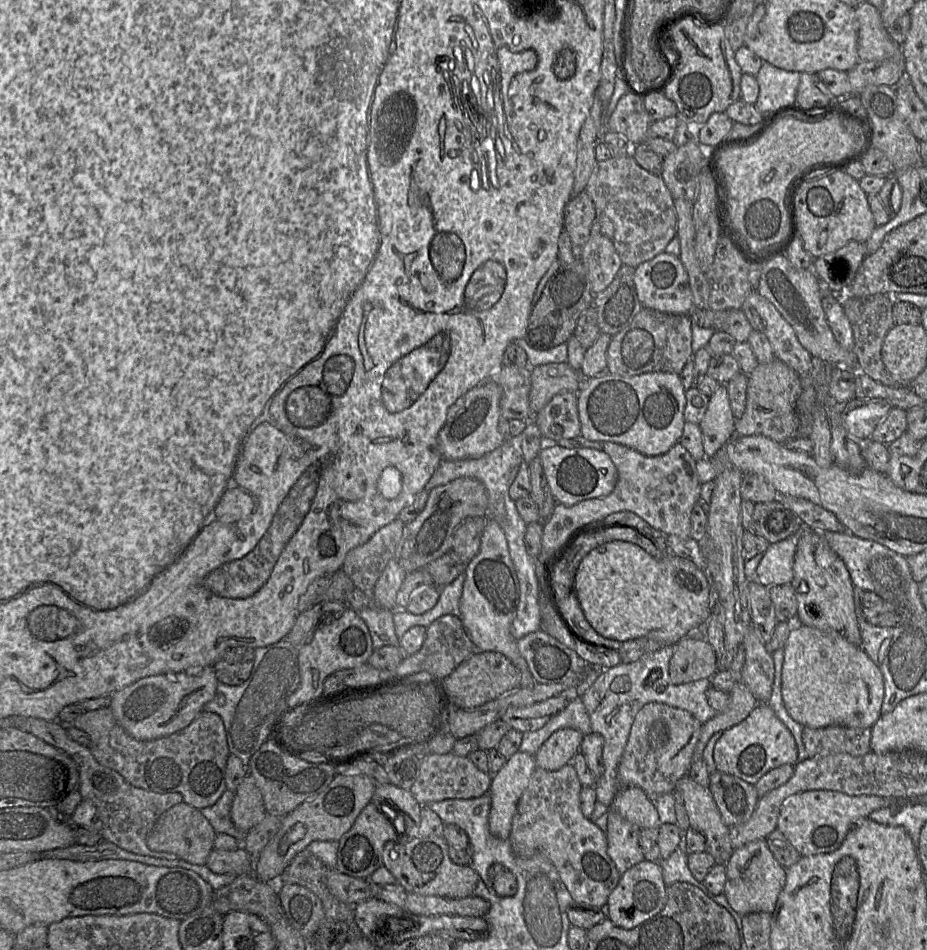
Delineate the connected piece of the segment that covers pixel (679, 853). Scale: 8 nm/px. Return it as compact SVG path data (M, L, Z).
M678 847L667 859L661 859L659 861L659 865L662 868L663 880L666 886L675 882L690 883L698 887L704 894L726 910L732 909L725 895L713 894L702 882L699 882L694 878L687 864L688 853L689 852L684 852Z

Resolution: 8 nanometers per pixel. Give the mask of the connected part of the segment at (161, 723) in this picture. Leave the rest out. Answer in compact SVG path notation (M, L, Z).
M213 666L198 669L200 673L196 675L180 672L148 676L113 693L109 707L115 719L139 741L158 739L184 729L216 694L218 680Z

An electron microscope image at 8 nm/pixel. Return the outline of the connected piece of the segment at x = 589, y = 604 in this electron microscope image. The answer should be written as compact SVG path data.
M624 541L605 543L590 551L576 571L573 592L592 628L604 638L622 643L648 637L664 646L674 646L696 628L704 626L710 616L711 580L700 564L673 554L655 559L641 547Z

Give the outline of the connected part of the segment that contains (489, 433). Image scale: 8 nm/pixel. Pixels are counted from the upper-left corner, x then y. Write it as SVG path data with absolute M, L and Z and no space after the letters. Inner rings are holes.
M489 379L457 399L449 408L445 424L438 434L438 445L443 459L455 461L478 459L506 441L498 431L501 397L500 386Z

